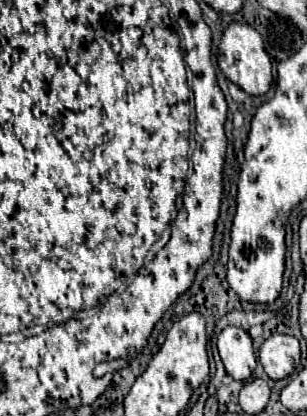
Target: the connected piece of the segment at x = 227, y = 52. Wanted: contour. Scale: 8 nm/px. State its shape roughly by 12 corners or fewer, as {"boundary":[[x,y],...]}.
{"boundary":[[245,23],[225,29],[217,63],[247,95],[273,81],[261,35]]}

